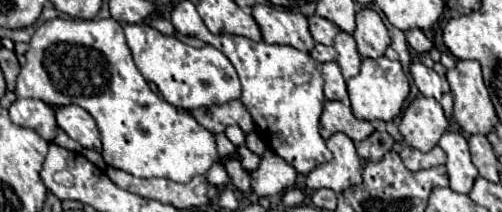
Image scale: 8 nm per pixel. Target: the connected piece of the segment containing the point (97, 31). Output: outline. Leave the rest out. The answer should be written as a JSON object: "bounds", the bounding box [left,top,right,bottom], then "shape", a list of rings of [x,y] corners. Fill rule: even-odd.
{"bounds":[16,17,218,183],"shape":[[[56,17],[40,25],[32,35],[30,47],[26,51],[26,65],[18,75],[16,95],[40,99],[46,105],[76,103],[84,107],[94,117],[100,129],[102,159],[106,161],[106,165],[132,173],[134,177],[166,177],[172,181],[188,183],[194,175],[206,173],[218,157],[214,135],[204,129],[188,109],[178,109],[150,89],[132,61],[122,25],[112,17],[90,21]]]}

